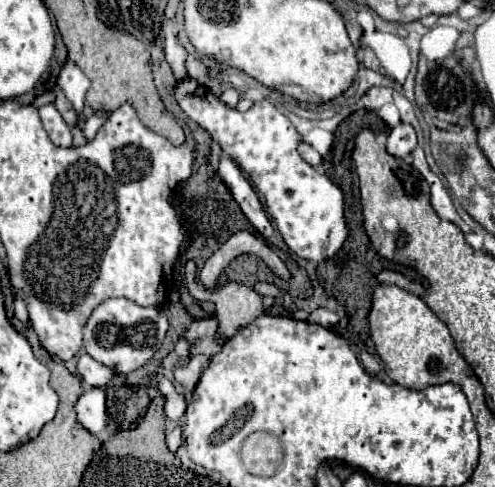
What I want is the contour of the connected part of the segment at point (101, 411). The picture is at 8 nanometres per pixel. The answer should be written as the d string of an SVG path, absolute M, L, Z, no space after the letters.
M102 388L86 390L76 402L78 422L92 434L100 434L108 426L106 418L106 396Z

